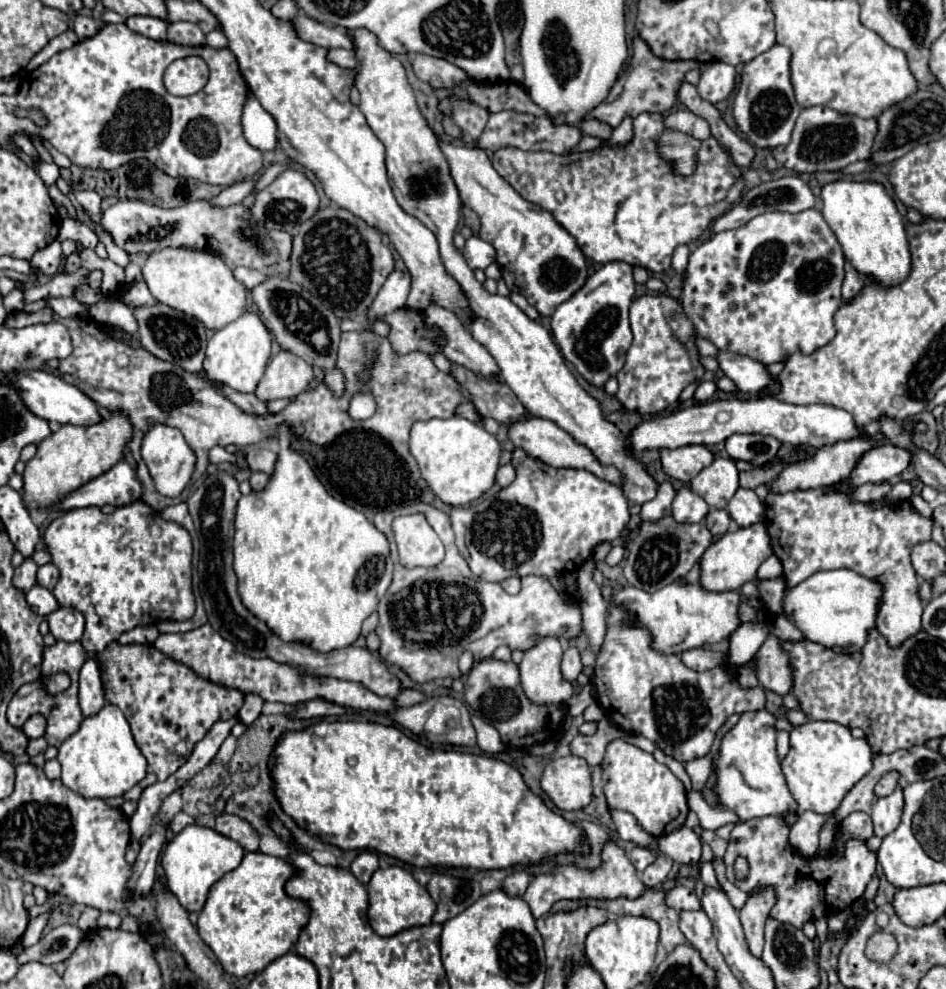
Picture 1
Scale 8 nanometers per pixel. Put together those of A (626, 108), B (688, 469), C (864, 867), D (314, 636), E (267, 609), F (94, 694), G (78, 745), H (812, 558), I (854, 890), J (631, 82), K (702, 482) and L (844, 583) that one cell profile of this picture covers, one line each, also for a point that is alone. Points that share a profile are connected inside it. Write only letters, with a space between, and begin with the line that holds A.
A J
B
C I
D E
F
G
H
K
L

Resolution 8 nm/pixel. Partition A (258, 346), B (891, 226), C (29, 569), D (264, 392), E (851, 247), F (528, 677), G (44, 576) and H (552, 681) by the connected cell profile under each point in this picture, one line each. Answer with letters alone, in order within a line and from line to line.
A
B E
C
D
F H
G

